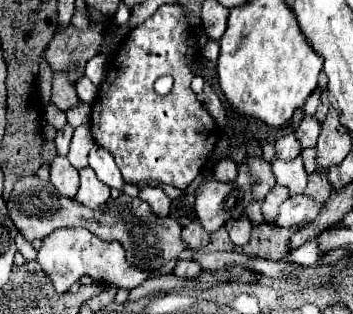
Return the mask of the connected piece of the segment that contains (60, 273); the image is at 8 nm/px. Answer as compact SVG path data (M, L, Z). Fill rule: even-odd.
M58 228L58 230L54 230L50 236L46 236L42 240L36 260L42 266L42 270L46 272L46 276L52 280L58 294L68 292L68 288L74 282L78 282L82 276L90 276L94 282L114 284L118 288L132 290L134 286L144 282L151 272L130 266L126 260L126 250L120 242L116 242L116 240L106 242L86 228Z

